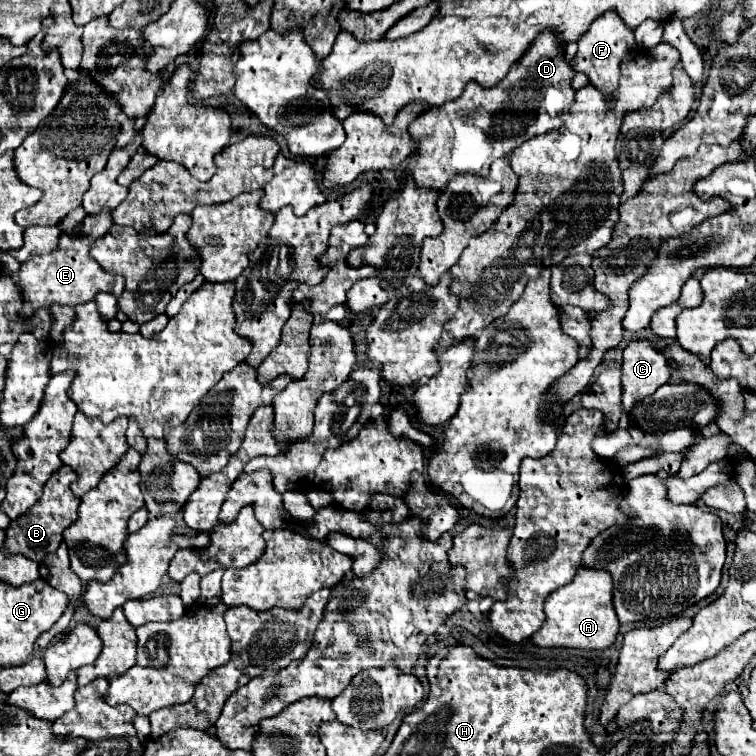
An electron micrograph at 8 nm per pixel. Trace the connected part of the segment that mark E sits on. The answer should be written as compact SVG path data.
M102 208L98 214L88 214L84 222L76 230L68 230L60 234L58 248L46 256L36 256L20 266L18 284L24 292L24 308L20 310L22 316L32 316L32 312L40 308L48 308L50 304L62 306L78 306L82 302L92 300L100 292L108 292L116 298L124 292L124 278L116 274L108 274L94 258L90 256L90 248L94 240L104 236L112 226L112 210Z

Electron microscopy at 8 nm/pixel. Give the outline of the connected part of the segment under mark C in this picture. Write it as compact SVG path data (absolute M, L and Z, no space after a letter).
M636 340L634 344L636 346L628 342L622 352L622 404L630 420L634 400L654 394L656 388L666 384L670 378L666 358L654 342Z

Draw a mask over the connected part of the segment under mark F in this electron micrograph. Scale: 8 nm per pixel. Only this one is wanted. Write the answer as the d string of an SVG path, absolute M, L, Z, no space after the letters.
M608 10L592 22L590 30L584 36L580 36L578 52L574 58L576 72L584 72L590 84L594 84L606 96L610 96L616 90L618 80L620 80L620 62L624 60L624 56L632 56L636 48L638 44L634 40L634 30L628 28L614 10Z

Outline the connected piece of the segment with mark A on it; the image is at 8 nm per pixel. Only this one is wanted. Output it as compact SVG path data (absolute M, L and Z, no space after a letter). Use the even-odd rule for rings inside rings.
M580 568L574 580L558 590L554 590L544 602L546 622L532 636L536 646L566 646L566 648L586 648L586 650L604 650L614 644L620 620L614 612L612 596L612 574L608 570Z

